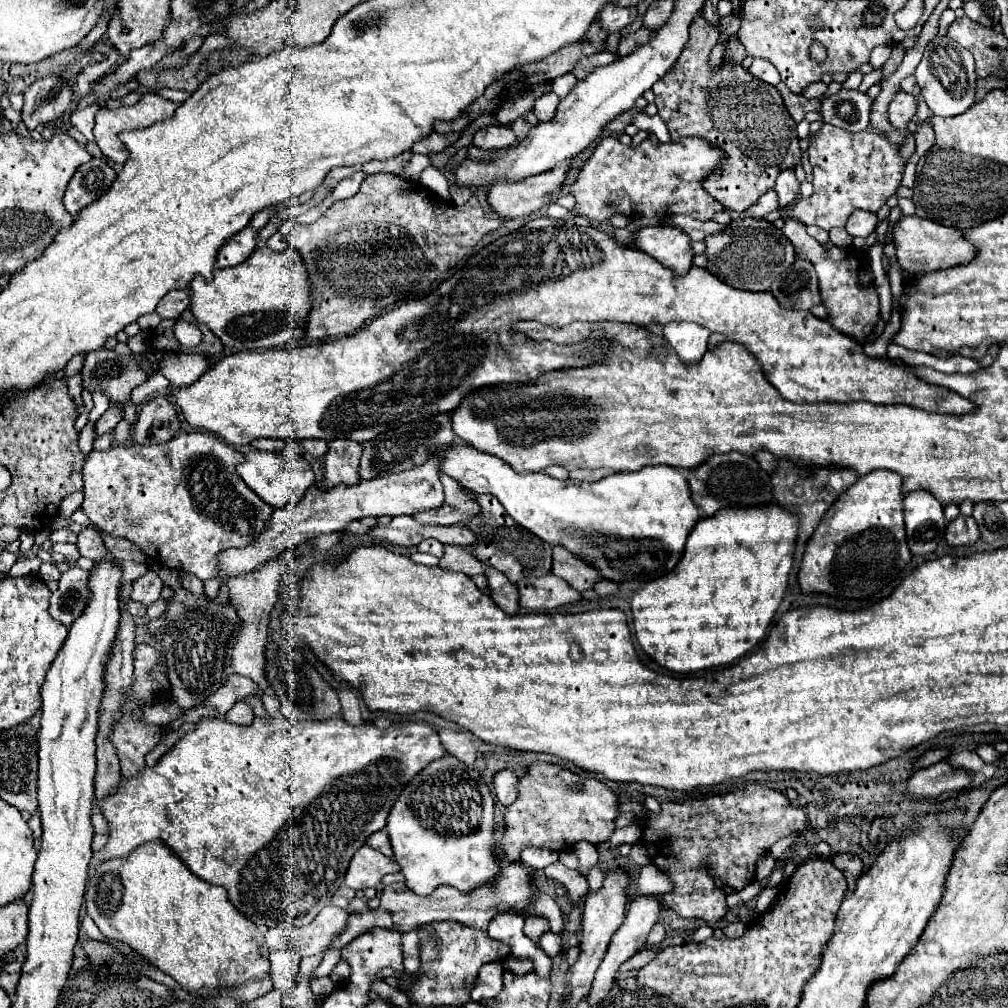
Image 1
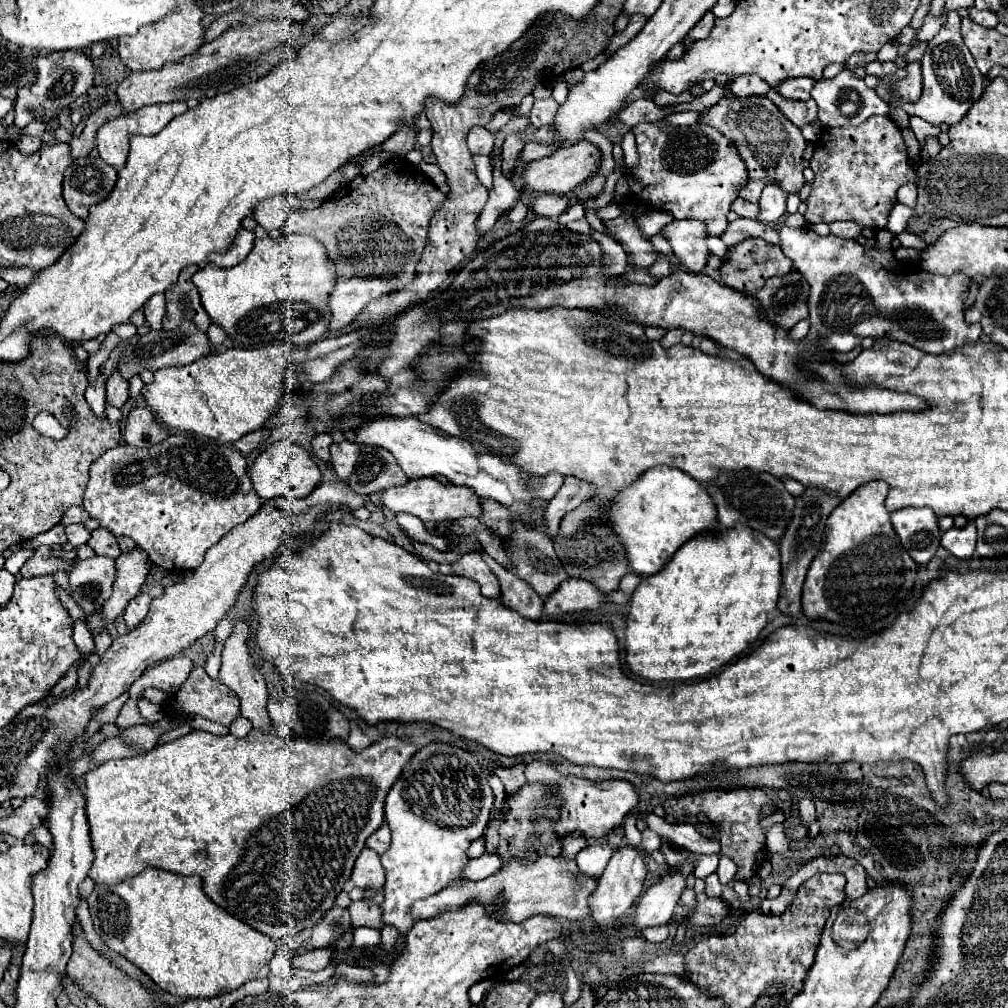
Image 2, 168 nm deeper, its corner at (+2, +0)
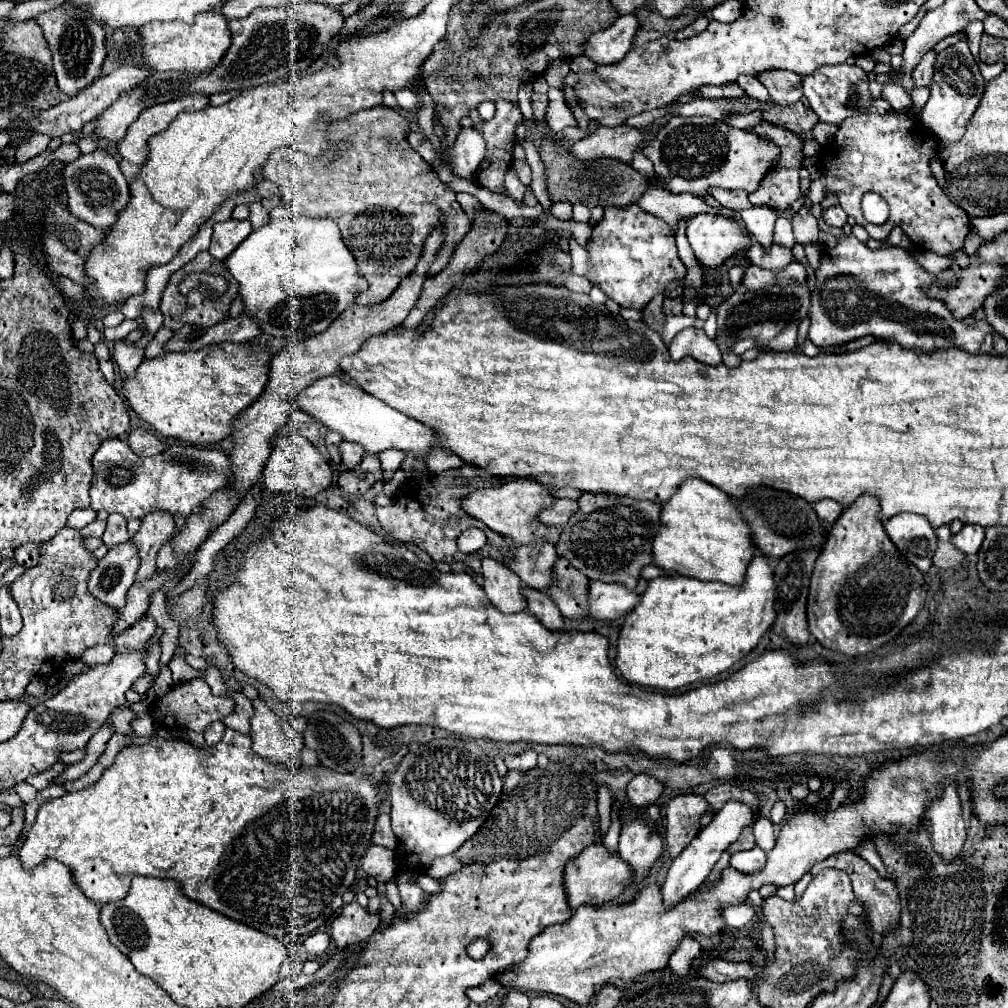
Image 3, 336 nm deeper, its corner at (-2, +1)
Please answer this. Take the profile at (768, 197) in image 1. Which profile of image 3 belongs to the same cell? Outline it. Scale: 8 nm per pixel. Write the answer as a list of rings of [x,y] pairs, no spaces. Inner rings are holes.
[[[716,188],[716,192],[712,192],[712,196],[726,208],[740,212],[746,208],[752,208],[750,200],[748,200],[748,192],[744,190],[736,190],[736,192],[720,192],[720,188]]]

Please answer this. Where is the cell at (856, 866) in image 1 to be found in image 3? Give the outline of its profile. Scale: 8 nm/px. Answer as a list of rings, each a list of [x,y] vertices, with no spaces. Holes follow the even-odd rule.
[[[838,852],[838,854],[832,854],[830,858],[826,858],[824,862],[818,862],[808,874],[802,876],[802,880],[798,880],[798,882],[794,884],[794,892],[796,892],[794,900],[800,900],[802,894],[804,894],[804,890],[806,890],[806,884],[808,884],[820,870],[830,868],[830,866],[832,866],[832,868],[838,868],[838,870],[844,870],[844,872],[850,876],[852,886],[854,886],[854,894],[856,894],[856,898],[860,900],[862,908],[866,910],[868,922],[870,922],[870,926],[872,926],[874,932],[884,934],[884,932],[888,932],[888,930],[892,930],[892,928],[896,926],[896,922],[898,922],[898,912],[900,912],[900,910],[898,910],[896,884],[890,882],[890,880],[886,880],[886,878],[882,878],[882,876],[876,872],[876,868],[872,868],[866,860],[862,860],[862,858],[860,858],[858,854],[854,854],[854,852]]]

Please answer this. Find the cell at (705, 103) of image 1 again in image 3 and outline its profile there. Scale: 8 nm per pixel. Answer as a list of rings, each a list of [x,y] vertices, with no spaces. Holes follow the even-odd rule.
[[[762,120],[760,124],[756,124],[752,128],[752,132],[756,132],[760,138],[776,144],[780,148],[780,158],[776,162],[776,166],[770,168],[770,172],[764,176],[764,180],[760,182],[758,190],[750,194],[750,202],[754,206],[758,204],[766,204],[766,206],[772,206],[774,210],[778,212],[784,212],[792,202],[796,202],[802,192],[800,192],[800,170],[802,170],[802,162],[804,162],[804,154],[802,154],[802,148],[804,148],[804,138],[794,134],[794,132],[788,132],[786,128],[782,126],[776,126],[776,124],[770,124],[766,120]]]

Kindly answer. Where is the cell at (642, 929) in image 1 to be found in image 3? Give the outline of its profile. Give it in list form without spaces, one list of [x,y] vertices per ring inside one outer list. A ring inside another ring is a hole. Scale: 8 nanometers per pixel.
[[[726,802],[724,808],[714,814],[712,822],[698,832],[698,836],[680,852],[678,858],[674,858],[670,862],[666,878],[664,878],[662,886],[660,886],[664,906],[676,906],[680,900],[684,900],[686,896],[690,896],[692,892],[696,892],[702,886],[702,882],[710,874],[712,866],[718,862],[720,854],[740,836],[740,830],[744,826],[752,824],[752,814],[754,814],[752,808],[746,806],[746,804],[740,804],[740,802]]]

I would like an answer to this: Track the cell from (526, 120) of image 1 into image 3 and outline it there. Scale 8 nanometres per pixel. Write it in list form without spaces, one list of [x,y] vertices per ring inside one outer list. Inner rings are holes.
[[[510,168],[508,172],[506,172],[506,182],[504,182],[504,186],[508,188],[508,192],[510,192],[510,196],[514,198],[514,200],[522,200],[524,198],[524,184],[518,180],[518,174],[516,174],[516,170],[514,168]]]

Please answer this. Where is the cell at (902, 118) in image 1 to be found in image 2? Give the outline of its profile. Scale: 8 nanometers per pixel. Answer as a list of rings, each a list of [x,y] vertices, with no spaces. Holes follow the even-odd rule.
[[[912,61],[906,65],[906,71],[908,75],[904,79],[900,79],[894,87],[894,93],[896,97],[892,101],[908,101],[908,103],[914,103],[920,99],[920,93],[922,93],[922,69],[920,69],[920,61]]]

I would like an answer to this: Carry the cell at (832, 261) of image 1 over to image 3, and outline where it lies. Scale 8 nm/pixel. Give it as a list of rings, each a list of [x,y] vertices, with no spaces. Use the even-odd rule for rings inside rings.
[[[854,234],[838,236],[836,246],[824,248],[820,254],[808,338],[816,346],[826,348],[848,344],[872,334],[878,340],[896,342],[910,350],[922,348],[922,352],[936,352],[958,346],[966,352],[978,354],[980,344],[984,336],[992,332],[992,326],[986,320],[978,320],[972,326],[956,320],[942,300],[926,294],[926,286],[932,282],[938,282],[942,288],[952,288],[956,284],[956,274],[952,268],[930,274],[908,250],[898,246],[870,250]]]

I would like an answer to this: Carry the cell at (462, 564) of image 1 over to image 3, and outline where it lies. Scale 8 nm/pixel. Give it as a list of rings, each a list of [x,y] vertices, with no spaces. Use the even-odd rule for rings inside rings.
[[[482,558],[482,578],[484,578],[484,592],[494,608],[506,614],[526,610],[522,596],[524,584],[508,566],[492,558]]]

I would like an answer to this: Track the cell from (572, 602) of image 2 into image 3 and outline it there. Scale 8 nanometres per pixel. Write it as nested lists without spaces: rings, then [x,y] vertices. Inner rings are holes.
[[[590,580],[588,584],[588,616],[596,620],[616,620],[626,616],[640,596],[624,588],[622,584],[606,584],[600,580]]]

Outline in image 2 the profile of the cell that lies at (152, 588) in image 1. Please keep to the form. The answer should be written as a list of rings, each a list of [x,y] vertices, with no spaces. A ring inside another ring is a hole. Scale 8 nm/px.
[[[140,593],[138,597],[134,597],[126,611],[124,611],[124,621],[126,621],[126,627],[132,631],[136,629],[136,625],[140,625],[140,621],[144,621],[144,617],[148,615],[148,609],[150,609],[150,601],[152,597],[146,595],[146,593]]]

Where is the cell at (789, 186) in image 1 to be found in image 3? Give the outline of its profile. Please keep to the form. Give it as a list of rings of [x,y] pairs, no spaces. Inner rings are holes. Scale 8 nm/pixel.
[[[752,206],[744,212],[740,212],[746,228],[756,236],[756,240],[762,246],[772,246],[772,232],[774,232],[774,222],[780,216],[776,210],[770,206]]]

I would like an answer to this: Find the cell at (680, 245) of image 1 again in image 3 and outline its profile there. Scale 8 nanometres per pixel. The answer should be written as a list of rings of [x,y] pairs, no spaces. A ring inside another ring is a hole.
[[[698,214],[686,222],[686,238],[706,272],[716,270],[734,252],[748,248],[748,238],[738,224],[716,214]]]

